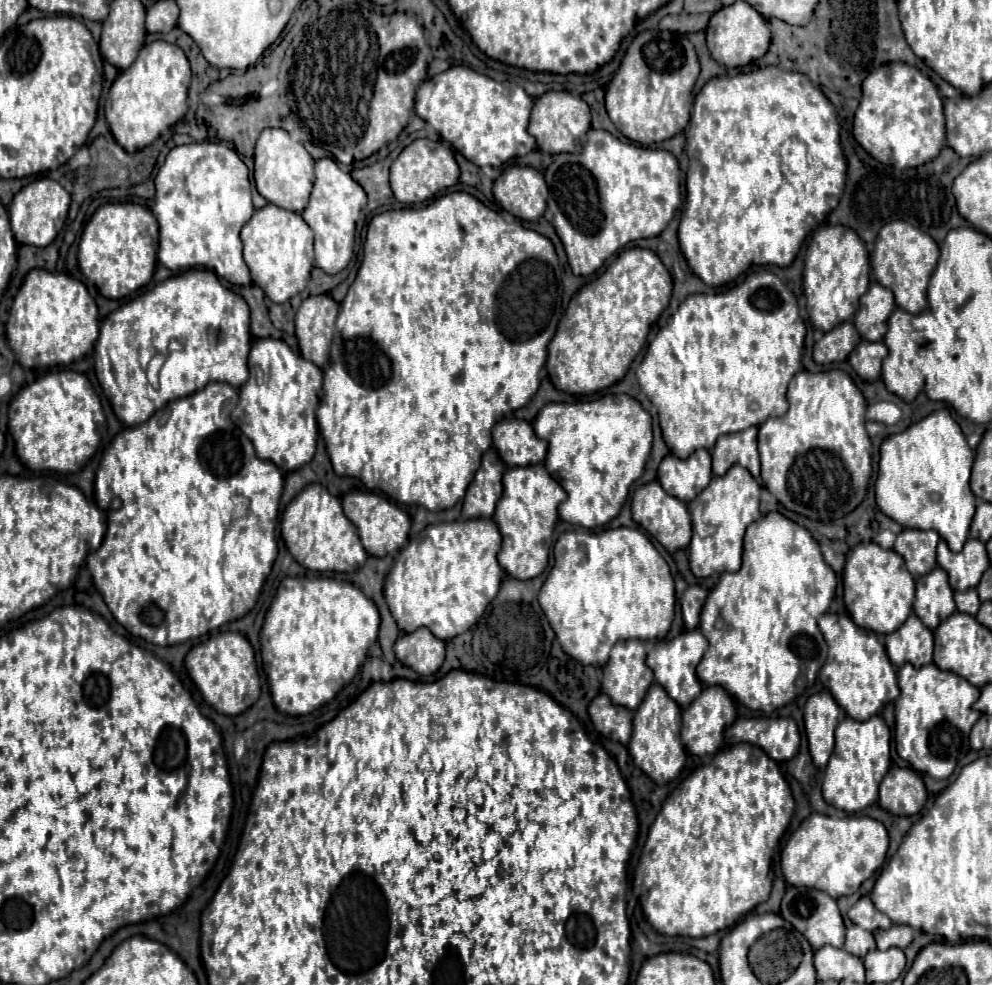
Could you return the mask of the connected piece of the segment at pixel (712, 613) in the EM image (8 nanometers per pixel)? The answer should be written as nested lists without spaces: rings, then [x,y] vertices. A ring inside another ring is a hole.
[[[778,511],[766,513],[746,531],[742,569],[736,573],[724,571],[702,607],[700,631],[710,645],[696,669],[698,679],[704,685],[726,685],[732,697],[754,711],[772,713],[784,707],[816,681],[826,663],[828,645],[818,629],[818,617],[828,611],[834,589],[836,573],[826,565],[820,545],[810,531]]]

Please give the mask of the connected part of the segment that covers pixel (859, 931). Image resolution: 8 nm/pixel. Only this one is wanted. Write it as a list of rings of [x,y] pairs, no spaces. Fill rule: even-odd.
[[[852,925],[848,927],[846,931],[846,943],[844,943],[844,949],[848,953],[854,953],[856,957],[864,957],[870,949],[874,949],[876,943],[874,943],[874,935],[858,925]]]

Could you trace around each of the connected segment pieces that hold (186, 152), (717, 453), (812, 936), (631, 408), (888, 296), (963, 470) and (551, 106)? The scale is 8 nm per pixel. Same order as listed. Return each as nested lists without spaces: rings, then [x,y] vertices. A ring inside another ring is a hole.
[[[190,143],[174,147],[154,177],[156,195],[150,211],[158,219],[160,237],[158,237],[158,261],[166,265],[170,271],[184,269],[210,269],[218,277],[234,283],[234,285],[250,285],[250,273],[242,259],[242,241],[240,229],[252,217],[252,187],[248,179],[248,167],[240,159],[240,155],[224,145],[224,143]]]
[[[748,427],[740,433],[728,433],[718,437],[716,447],[712,449],[712,471],[714,475],[726,473],[730,465],[738,463],[746,467],[754,477],[760,477],[760,459],[758,459],[758,427]]]
[[[788,887],[782,899],[782,911],[780,915],[790,921],[808,941],[814,949],[822,945],[838,945],[842,947],[844,943],[844,921],[840,915],[840,909],[836,905],[836,899],[832,899],[828,893],[812,887]]]
[[[604,395],[584,403],[548,403],[534,419],[538,437],[548,439],[546,469],[566,489],[568,497],[558,507],[564,521],[598,527],[614,519],[630,485],[642,475],[652,449],[652,419],[630,395]]]
[[[872,283],[870,289],[862,295],[858,307],[858,333],[866,341],[882,341],[888,329],[888,317],[894,309],[896,303],[890,289]]]
[[[938,409],[880,445],[878,479],[874,483],[880,511],[910,529],[934,529],[950,545],[962,549],[968,539],[976,497],[970,489],[974,453],[948,409]]]
[[[548,91],[534,101],[528,133],[536,137],[538,149],[546,153],[576,153],[584,145],[584,133],[590,129],[590,109],[586,101],[568,91]]]

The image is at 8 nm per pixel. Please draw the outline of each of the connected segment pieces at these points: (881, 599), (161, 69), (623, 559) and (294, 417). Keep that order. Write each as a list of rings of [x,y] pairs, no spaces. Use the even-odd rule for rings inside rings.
[[[868,542],[856,545],[848,553],[844,567],[844,603],[850,617],[858,621],[864,629],[874,633],[892,633],[914,612],[916,599],[916,579],[906,569],[904,559],[892,551],[882,549],[878,543]]]
[[[154,41],[140,49],[134,65],[120,71],[106,101],[106,121],[116,141],[134,153],[150,145],[164,129],[172,127],[188,111],[186,97],[192,71],[184,51],[166,41]]]
[[[618,527],[600,533],[566,531],[554,543],[554,567],[550,569],[538,601],[556,633],[564,653],[582,665],[604,665],[618,639],[654,639],[664,637],[674,617],[674,581],[664,557],[652,541],[638,529]]]
[[[256,339],[248,357],[250,379],[240,387],[238,409],[230,415],[233,423],[250,437],[256,447],[258,457],[266,461],[274,461],[282,471],[294,471],[308,463],[316,451],[318,439],[318,423],[316,423],[316,407],[320,403],[322,389],[322,369],[314,363],[306,361],[298,353],[294,353],[282,339]]]

